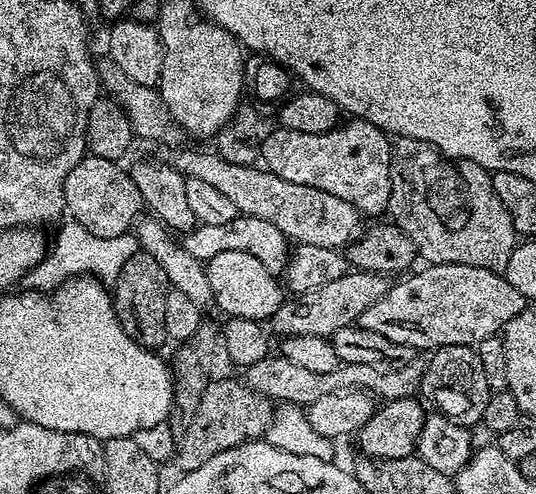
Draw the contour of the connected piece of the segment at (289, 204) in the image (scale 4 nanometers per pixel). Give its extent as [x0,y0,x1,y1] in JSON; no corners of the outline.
[171,149,362,249]

